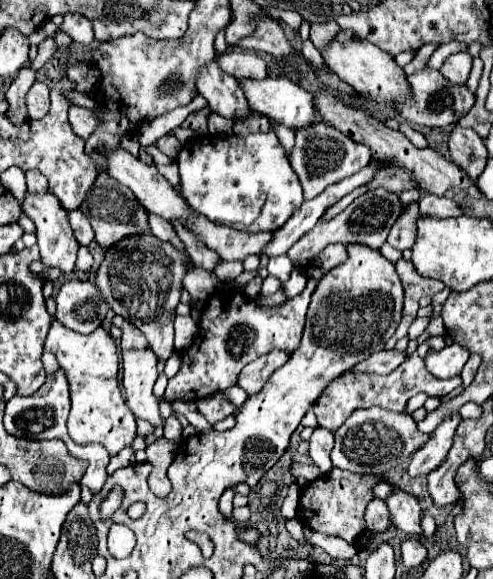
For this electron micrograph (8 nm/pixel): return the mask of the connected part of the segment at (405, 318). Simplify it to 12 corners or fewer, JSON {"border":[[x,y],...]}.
{"border":[[408,258],[396,262],[404,284],[402,322],[388,340],[406,336],[416,320],[418,300],[444,288],[436,278],[422,278]]}

